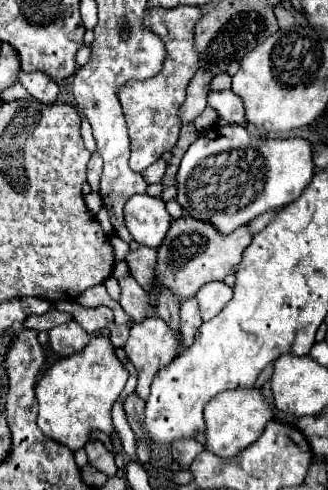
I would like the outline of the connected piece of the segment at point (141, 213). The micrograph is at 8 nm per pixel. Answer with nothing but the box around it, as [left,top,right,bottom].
[125,195,171,249]

